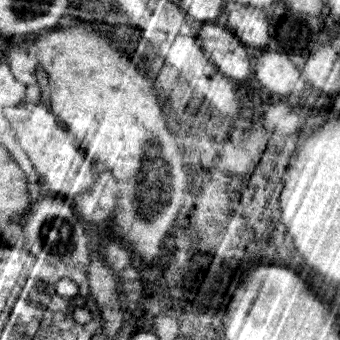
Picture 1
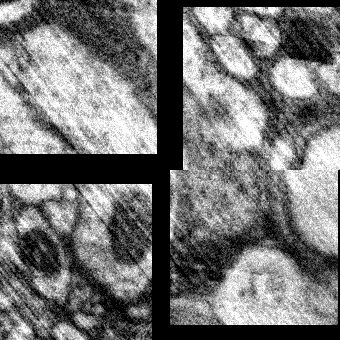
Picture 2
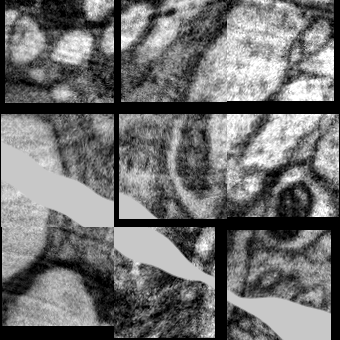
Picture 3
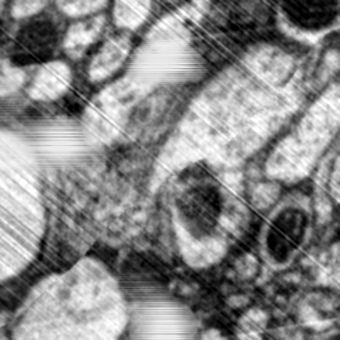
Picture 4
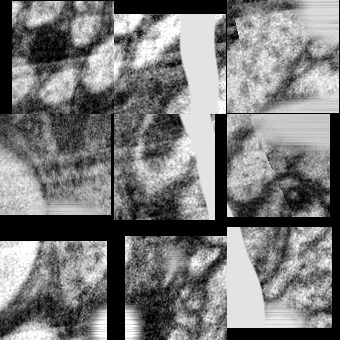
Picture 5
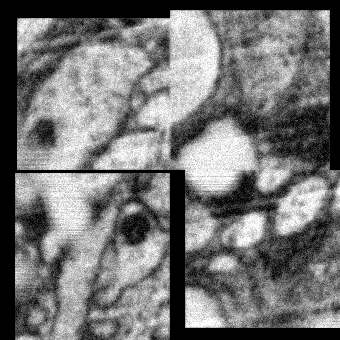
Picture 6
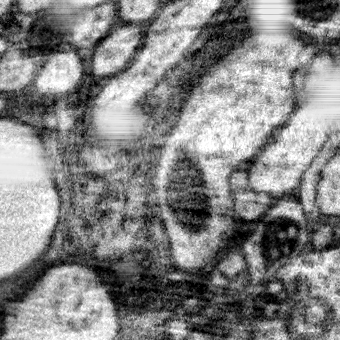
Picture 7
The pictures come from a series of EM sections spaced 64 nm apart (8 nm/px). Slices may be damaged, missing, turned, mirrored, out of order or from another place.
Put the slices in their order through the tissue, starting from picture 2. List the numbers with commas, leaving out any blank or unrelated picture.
2, 4, 7, 1, 3, 6, 5

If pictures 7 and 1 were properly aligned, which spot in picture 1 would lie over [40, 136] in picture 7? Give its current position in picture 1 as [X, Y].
[299, 136]

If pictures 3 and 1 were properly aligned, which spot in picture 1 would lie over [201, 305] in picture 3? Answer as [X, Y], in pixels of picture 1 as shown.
[124, 304]

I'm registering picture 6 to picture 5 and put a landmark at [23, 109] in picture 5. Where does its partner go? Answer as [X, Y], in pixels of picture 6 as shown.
[206, 254]

